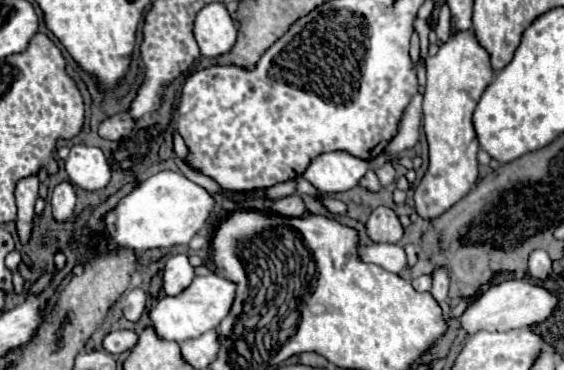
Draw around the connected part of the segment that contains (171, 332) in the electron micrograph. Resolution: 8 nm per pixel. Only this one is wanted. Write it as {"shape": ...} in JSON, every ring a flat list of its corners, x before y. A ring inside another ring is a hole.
{"shape":[[218,274,196,276,192,284,184,288,178,296,160,296,156,300,156,304,148,312,150,326,158,332,158,336,162,336,162,340,184,342,188,338,196,338,202,332,214,330,228,314,234,300,234,290,236,286]]}

